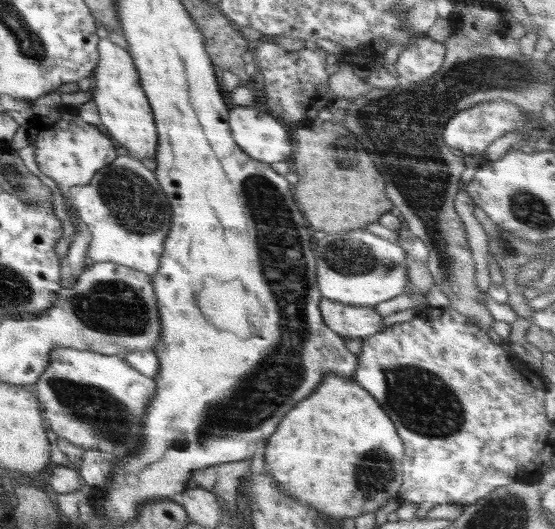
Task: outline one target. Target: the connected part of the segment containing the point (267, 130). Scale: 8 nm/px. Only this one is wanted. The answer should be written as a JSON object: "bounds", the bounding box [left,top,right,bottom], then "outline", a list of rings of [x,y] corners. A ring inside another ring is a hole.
{"bounds":[229,106,295,164],"outline":[[[233,106],[229,112],[229,128],[232,139],[248,156],[272,164],[273,162],[290,161],[294,155],[295,147],[292,135],[288,135],[286,128],[282,126],[276,117],[268,114],[265,110],[256,110],[257,107]]]}

